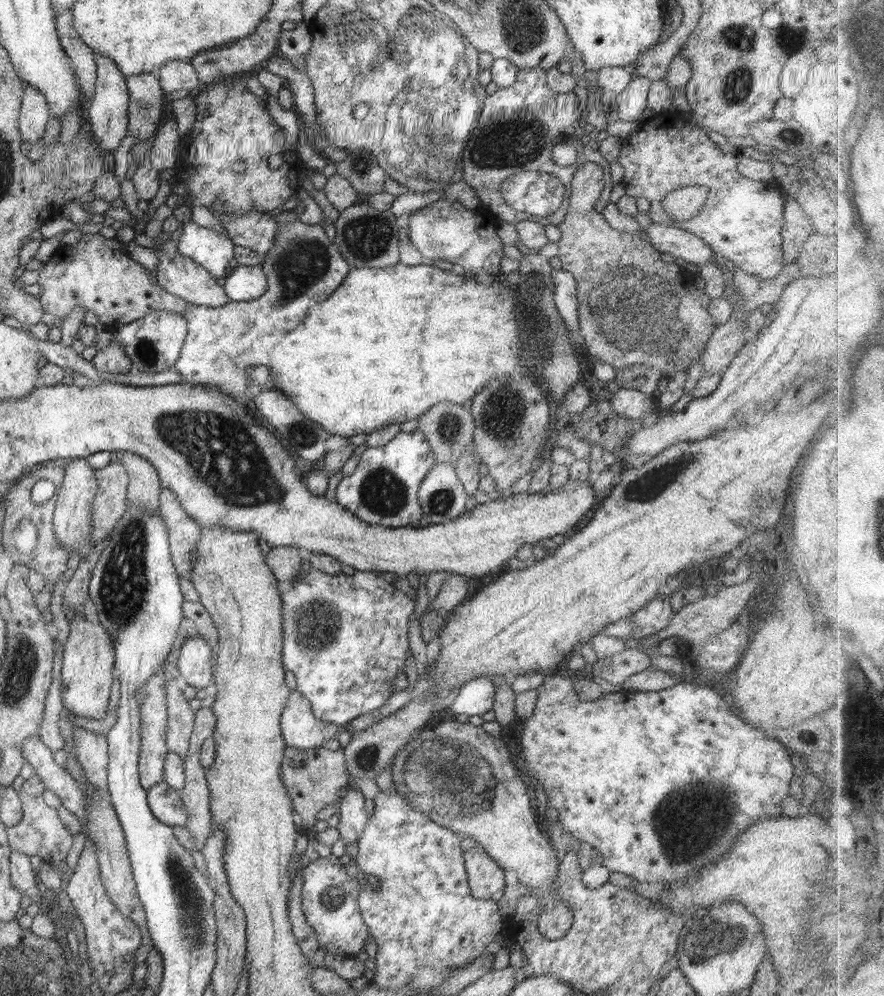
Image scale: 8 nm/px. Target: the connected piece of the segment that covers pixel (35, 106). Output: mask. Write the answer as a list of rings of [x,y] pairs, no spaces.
[[[26,83],[23,85],[20,110],[16,116],[18,118],[18,132],[20,132],[20,152],[22,152],[23,140],[32,145],[42,138],[50,117],[50,107],[46,103],[46,97],[38,89],[32,89]]]

